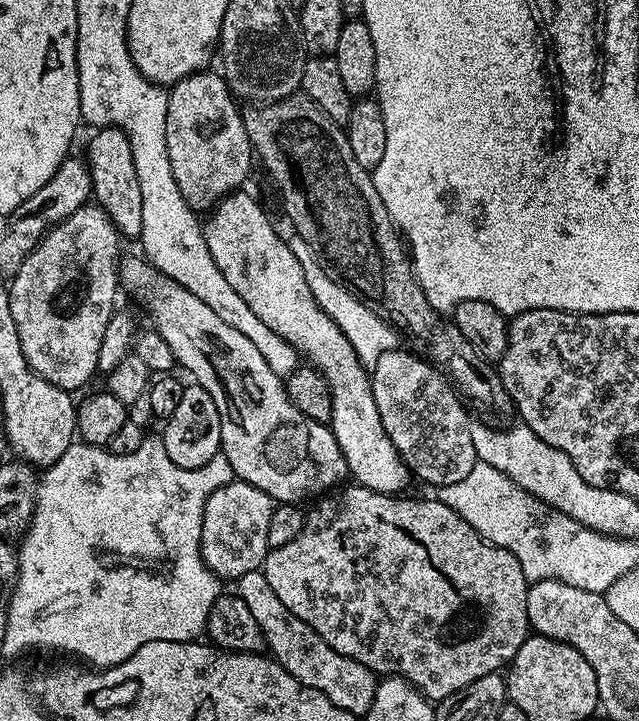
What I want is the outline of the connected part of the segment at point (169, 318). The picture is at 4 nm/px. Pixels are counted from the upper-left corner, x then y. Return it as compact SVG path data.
M128 255L121 259L120 276L128 276L128 284L121 289L140 300L152 320L153 331L162 335L170 345L177 365L191 372L191 379L202 386L218 408L222 434L220 435L221 455L230 462L233 475L247 484L257 486L275 503L301 503L303 499L317 497L347 479L346 458L333 436L329 425L316 422L302 414L289 398L285 381L275 368L266 363L258 346L247 331L240 331L223 322L210 306L206 306L197 295L191 294L174 279L157 271L144 257Z

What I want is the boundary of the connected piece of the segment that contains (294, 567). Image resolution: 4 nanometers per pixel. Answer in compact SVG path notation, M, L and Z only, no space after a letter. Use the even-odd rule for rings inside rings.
M361 486L346 487L341 487L317 499L315 501L317 504L312 509L310 507L307 509L302 534L298 534L294 542L286 542L286 546L271 549L264 560L262 569L264 577L266 582L270 582L270 590L278 594L282 606L286 606L290 614L302 618L302 622L306 622L325 642L334 646L338 654L346 658L354 658L354 662L362 662L362 666L366 666L371 672L403 676L408 683L420 691L421 696L432 702L444 700L450 694L470 686L470 682L491 672L500 672L505 666L511 665L514 654L518 654L522 642L530 635L526 614L526 598L530 581L522 574L522 566L518 566L518 558L514 558L510 550L502 550L483 540L478 530L474 530L474 526L466 522L466 518L454 514L454 510L450 510L450 506L443 504L439 498L400 500L402 498L378 493L374 489Z

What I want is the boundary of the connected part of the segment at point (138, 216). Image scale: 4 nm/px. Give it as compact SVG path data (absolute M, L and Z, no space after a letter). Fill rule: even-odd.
M102 128L91 134L86 159L88 169L92 171L95 203L112 219L121 237L139 237L142 230L142 186L138 186L138 170L134 170L130 138L120 128Z

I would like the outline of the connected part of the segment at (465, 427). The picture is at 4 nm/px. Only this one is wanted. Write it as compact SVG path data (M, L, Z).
M398 346L389 352L381 352L371 365L370 375L374 402L381 412L386 434L416 480L425 480L439 489L450 486L450 482L459 482L461 478L466 478L466 474L470 474L470 470L474 470L478 461L471 437L473 421L468 420L469 409L451 383L427 359L419 360L414 353L403 352L403 347Z

